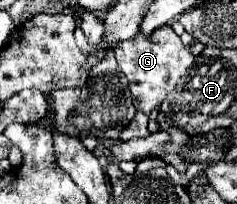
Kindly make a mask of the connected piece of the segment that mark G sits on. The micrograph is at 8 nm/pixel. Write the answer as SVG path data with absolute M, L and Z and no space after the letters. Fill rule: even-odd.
M169 25L156 29L148 38L134 36L126 42L116 44L114 56L116 56L120 70L126 74L130 82L130 92L132 92L136 110L144 114L150 114L158 104L162 104L166 94L176 88L178 80L194 64L194 56L190 54L190 50L182 44L180 36Z

